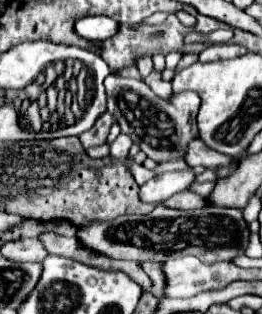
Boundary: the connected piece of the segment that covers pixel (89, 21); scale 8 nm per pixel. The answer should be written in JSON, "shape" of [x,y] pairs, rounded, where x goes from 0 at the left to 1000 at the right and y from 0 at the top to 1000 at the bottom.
{"shape":[[[321,51],[290,64],[290,102],[328,127],[382,134],[427,121],[450,102],[450,70],[420,51]]]}

